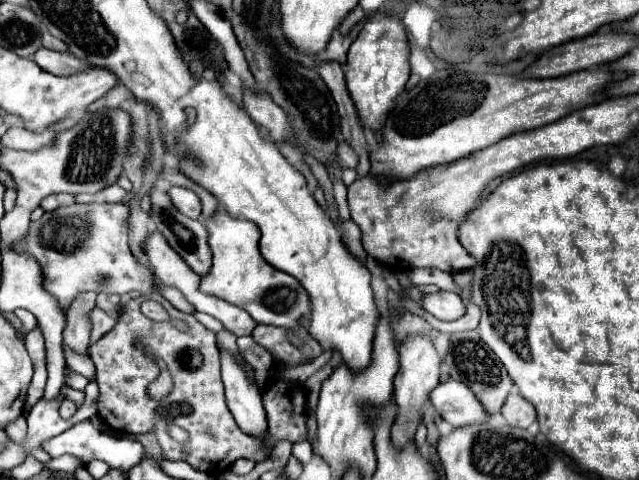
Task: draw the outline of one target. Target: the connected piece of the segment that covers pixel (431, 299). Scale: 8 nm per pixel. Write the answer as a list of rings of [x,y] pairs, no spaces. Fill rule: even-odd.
[[[437,291],[431,295],[423,295],[421,303],[427,313],[431,313],[433,317],[437,317],[441,321],[455,321],[465,313],[461,297],[457,293],[449,293],[449,291]]]

